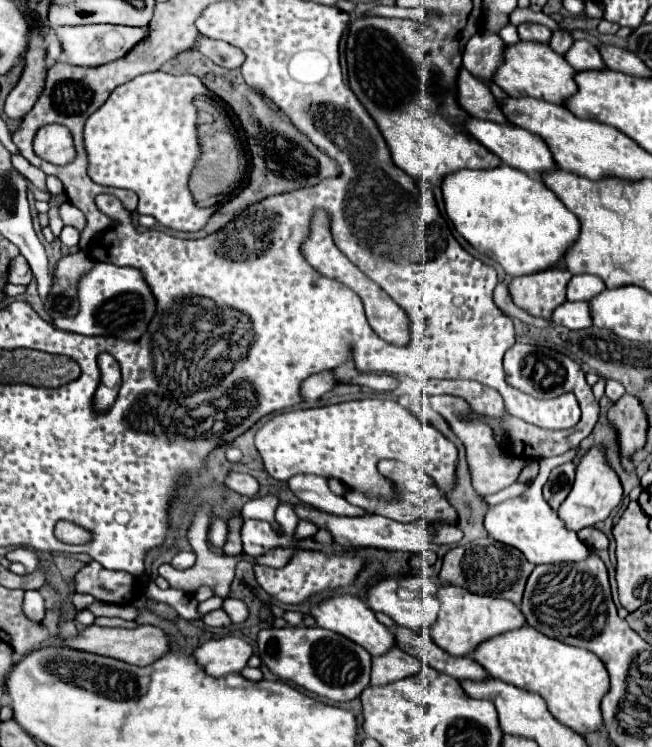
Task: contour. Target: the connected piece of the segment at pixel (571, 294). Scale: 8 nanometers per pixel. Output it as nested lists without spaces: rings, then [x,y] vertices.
[[[577,274],[567,284],[567,300],[569,302],[591,302],[605,290],[603,280],[591,274]]]

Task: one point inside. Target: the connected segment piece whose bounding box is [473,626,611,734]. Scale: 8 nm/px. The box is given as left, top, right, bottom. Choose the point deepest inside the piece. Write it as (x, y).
(573, 682)

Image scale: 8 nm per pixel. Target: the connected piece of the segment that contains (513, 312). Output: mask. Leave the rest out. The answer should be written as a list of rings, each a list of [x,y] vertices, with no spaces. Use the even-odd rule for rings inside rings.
[[[505,280],[499,282],[499,284],[495,286],[493,300],[495,300],[495,304],[497,304],[507,316],[511,316],[511,318],[519,318],[519,320],[525,322],[525,324],[535,324],[535,326],[539,326],[539,324],[537,324],[537,318],[533,318],[529,312],[525,312],[525,310],[521,310],[521,308],[515,306],[515,302],[511,300],[511,294],[509,294],[509,288],[507,288]]]

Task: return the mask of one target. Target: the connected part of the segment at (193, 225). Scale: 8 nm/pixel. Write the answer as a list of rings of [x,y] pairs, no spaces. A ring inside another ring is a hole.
[[[153,72],[153,74],[143,74],[143,76],[137,76],[133,78],[131,82],[125,82],[121,86],[117,86],[113,90],[113,94],[109,96],[109,100],[89,116],[87,124],[85,124],[85,148],[87,148],[87,154],[89,154],[89,176],[91,180],[95,180],[97,184],[103,184],[103,186],[119,186],[119,188],[129,188],[133,190],[137,196],[139,196],[139,214],[151,214],[157,218],[157,222],[161,222],[163,226],[167,228],[177,228],[177,230],[201,230],[207,220],[213,216],[215,208],[201,208],[195,204],[193,200],[193,194],[187,186],[189,182],[189,176],[191,176],[191,170],[195,168],[197,160],[201,158],[201,142],[199,142],[199,134],[197,134],[197,108],[193,104],[195,96],[197,95],[212,95],[212,93],[205,87],[205,84],[197,78],[197,76],[191,76],[191,74],[185,74],[185,76],[173,76],[173,74],[165,74],[165,72]],[[163,146],[169,146],[169,152],[163,152]]]

